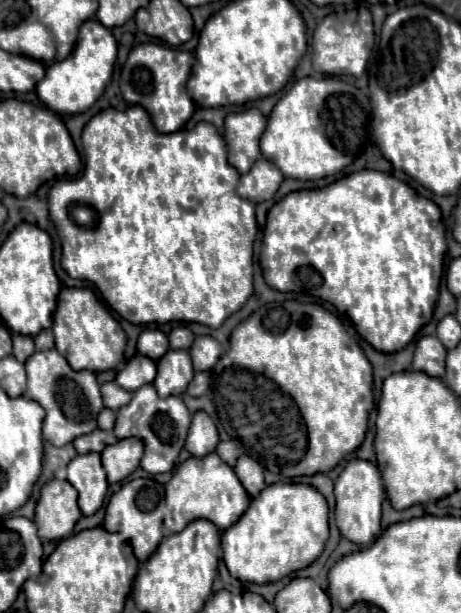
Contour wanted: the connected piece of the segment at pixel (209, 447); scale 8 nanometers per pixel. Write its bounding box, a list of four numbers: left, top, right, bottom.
[186,411,218,457]

